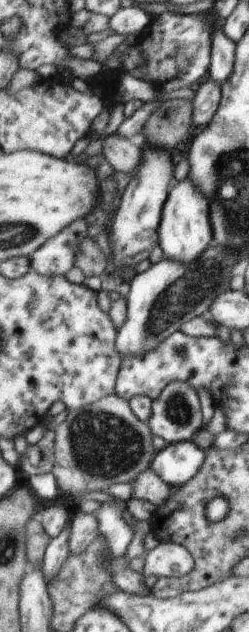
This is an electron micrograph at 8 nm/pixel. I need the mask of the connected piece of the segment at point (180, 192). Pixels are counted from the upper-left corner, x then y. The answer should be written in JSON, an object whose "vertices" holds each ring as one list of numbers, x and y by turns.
{"vertices":[[188,178,172,188,172,194,168,194,167,200,168,204,163,207,162,222,159,224,157,244,162,248,163,258,184,260,184,264,190,264,207,250,214,238,214,228,210,228,208,220,208,200,200,192,196,192]]}

